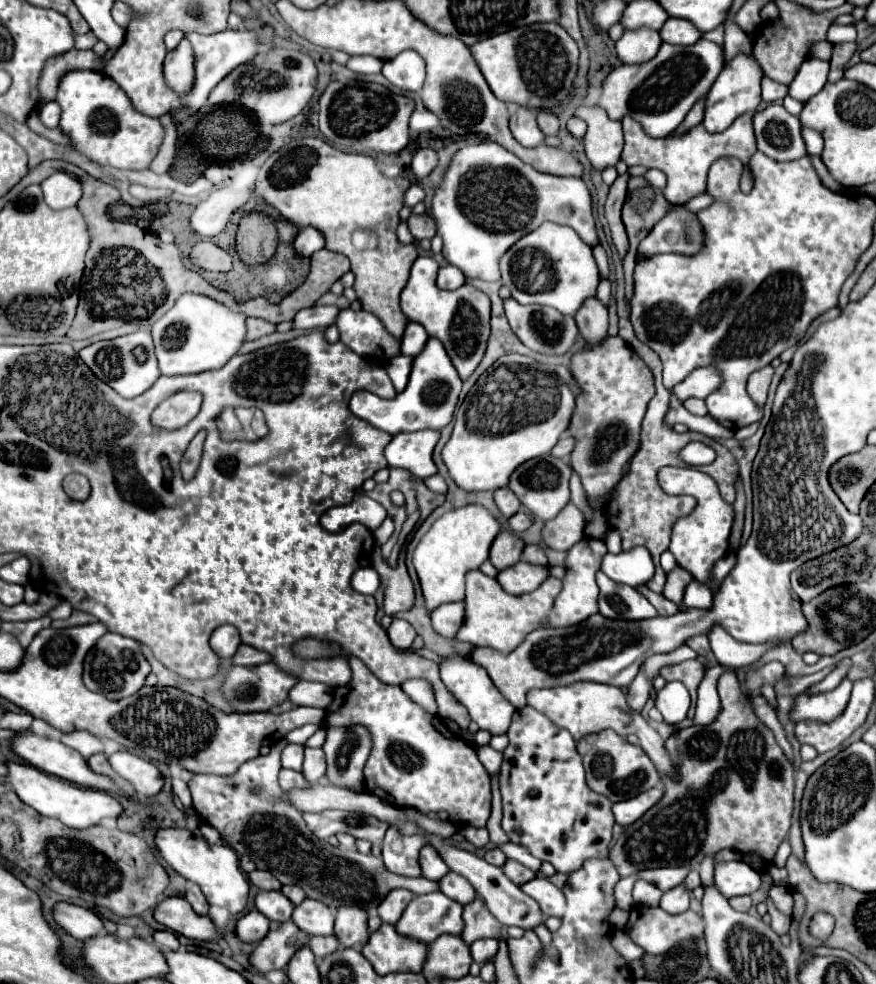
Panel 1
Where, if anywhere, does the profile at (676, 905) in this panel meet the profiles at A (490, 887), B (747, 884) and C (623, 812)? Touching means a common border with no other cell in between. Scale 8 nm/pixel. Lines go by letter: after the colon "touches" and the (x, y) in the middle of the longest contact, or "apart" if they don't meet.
A: apart
B: apart
C: apart

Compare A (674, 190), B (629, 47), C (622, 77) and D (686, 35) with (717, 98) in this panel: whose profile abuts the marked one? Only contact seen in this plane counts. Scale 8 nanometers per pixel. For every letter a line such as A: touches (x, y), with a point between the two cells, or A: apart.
A: touches (727, 127)
B: apart
C: touches (715, 79)
D: apart

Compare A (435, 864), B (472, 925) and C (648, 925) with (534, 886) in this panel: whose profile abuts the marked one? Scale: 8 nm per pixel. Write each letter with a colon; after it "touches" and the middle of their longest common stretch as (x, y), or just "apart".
A: apart
B: apart
C: apart

